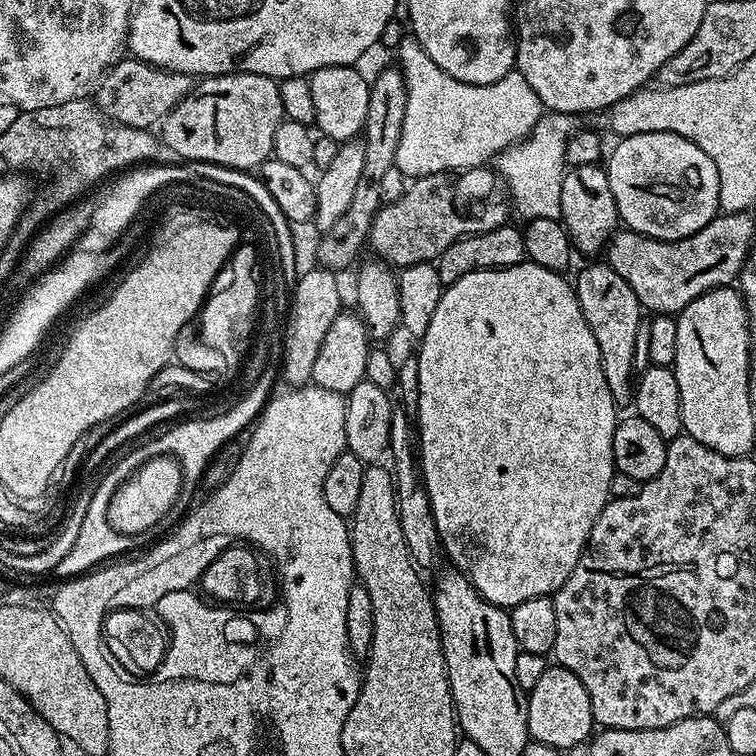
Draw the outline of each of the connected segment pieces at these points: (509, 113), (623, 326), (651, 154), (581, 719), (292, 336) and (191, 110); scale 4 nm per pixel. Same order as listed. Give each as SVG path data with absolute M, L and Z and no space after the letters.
M405 34L399 47L395 49L400 73L406 78L406 118L402 122L402 138L398 142L398 154L394 167L402 170L405 178L429 176L439 172L453 174L470 168L483 168L504 152L512 144L525 140L534 130L546 109L544 104L530 90L530 82L522 78L515 70L508 72L506 78L498 78L493 84L467 84L458 82L458 78L450 78L442 66L434 66L434 62L422 50L416 37Z
M606 262L586 265L574 279L574 287L578 306L582 306L582 314L594 334L594 342L598 342L606 386L610 386L610 394L616 405L631 405L634 400L635 338L642 326L642 309L638 298Z
M673 132L634 134L615 141L616 149L607 157L606 171L610 182L610 194L618 206L619 223L629 232L637 232L655 240L681 240L690 234L698 234L720 212L718 194L720 179L718 166L710 162L704 151L698 150L694 142Z
M549 666L542 678L538 678L538 686L534 686L534 690L528 693L529 737L567 750L583 745L593 732L592 707L590 694L586 694L586 686L582 686L582 682L578 682L578 678L570 670Z
M323 266L315 267L309 272L299 273L295 288L291 292L287 321L282 328L282 380L288 386L304 386L311 381L314 362L318 358L318 350L322 350L326 330L334 326L334 318L338 318L342 311L337 273Z
M231 72L225 76L205 76L193 87L192 91L186 94L186 98L182 98L182 102L178 102L178 106L174 106L174 110L170 110L170 114L164 117L162 121L162 130L168 137L168 142L173 146L174 154L177 158L184 162L200 161L206 164L221 164L224 168L238 168L241 170L256 170L265 160L272 156L272 147L274 146L274 133L278 131L278 126L285 119L282 110L282 94L280 93L280 85L275 80L271 80L268 76L262 74L254 74L253 72Z

